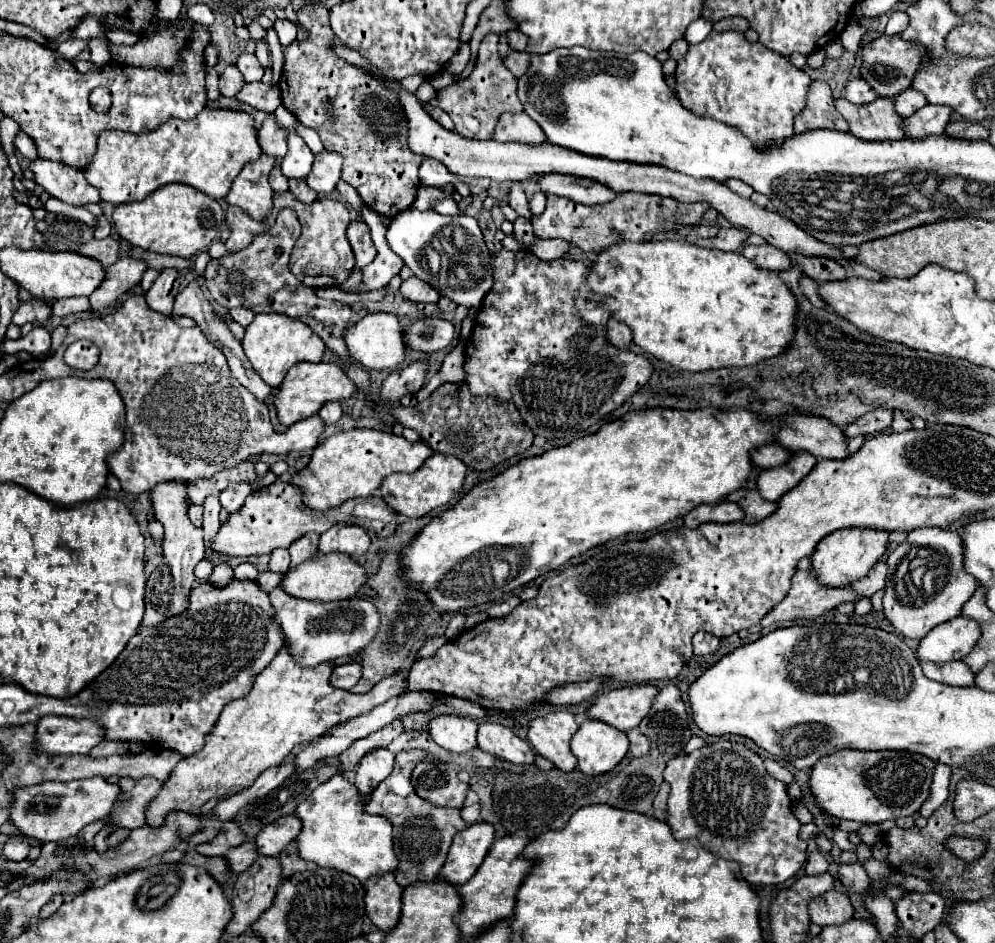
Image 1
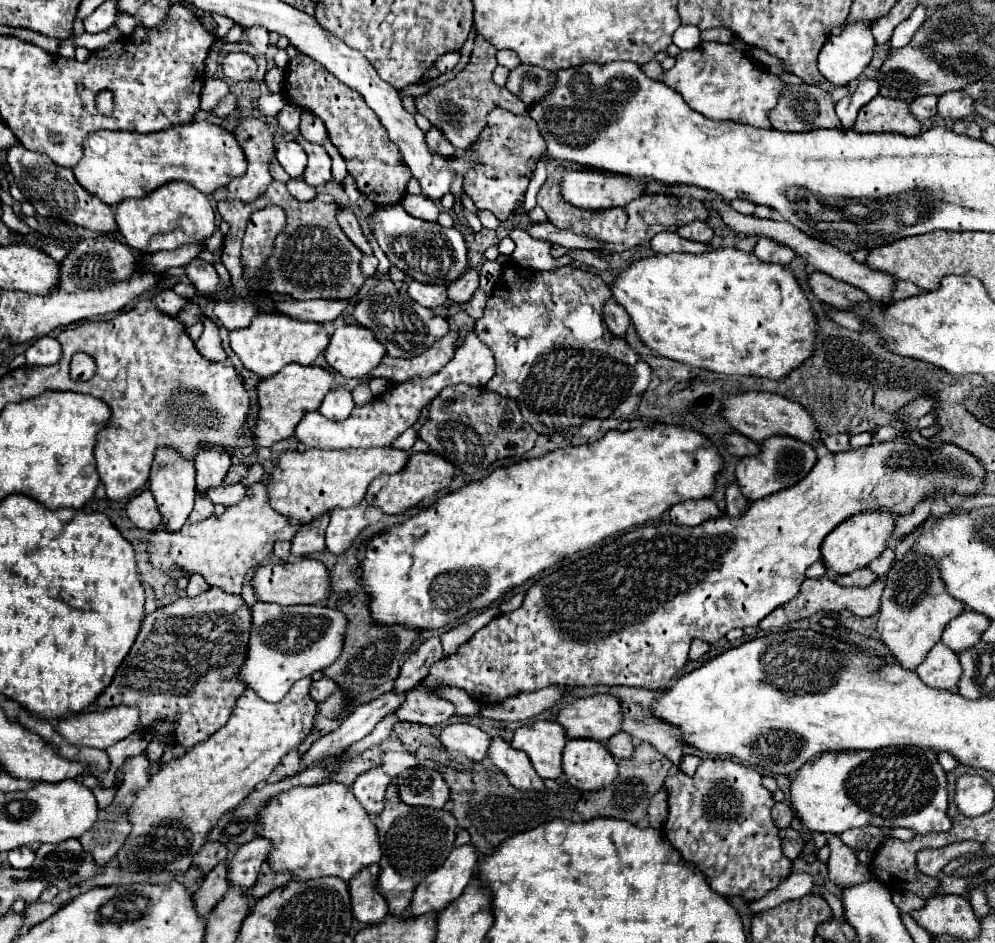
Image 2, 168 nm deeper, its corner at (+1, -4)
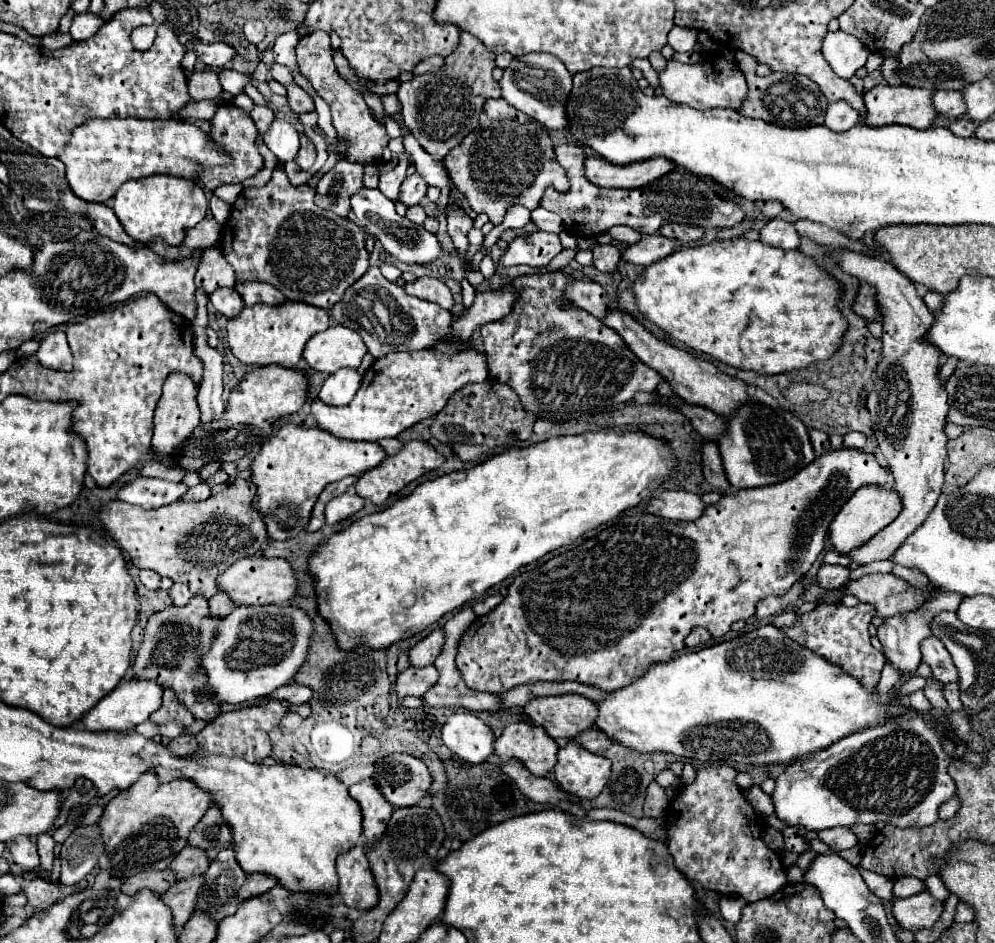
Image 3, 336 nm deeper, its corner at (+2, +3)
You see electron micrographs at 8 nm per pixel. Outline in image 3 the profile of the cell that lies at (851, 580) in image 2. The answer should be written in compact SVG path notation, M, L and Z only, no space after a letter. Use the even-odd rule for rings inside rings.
M822 564L820 570L818 570L818 584L826 590L836 590L840 588L842 584L848 582L852 574L852 568L846 568L846 566L828 566L828 564Z

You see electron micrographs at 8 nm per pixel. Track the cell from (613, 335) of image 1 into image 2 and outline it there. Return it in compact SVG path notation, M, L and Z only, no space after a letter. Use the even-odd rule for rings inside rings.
M609 299L603 303L603 321L615 337L623 337L631 323L631 319L627 317L627 311L615 299Z

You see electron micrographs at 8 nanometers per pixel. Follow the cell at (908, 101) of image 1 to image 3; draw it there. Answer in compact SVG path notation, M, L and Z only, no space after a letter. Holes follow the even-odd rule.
M936 90L932 96L932 106L938 114L948 116L948 118L958 118L966 112L962 94L954 90Z

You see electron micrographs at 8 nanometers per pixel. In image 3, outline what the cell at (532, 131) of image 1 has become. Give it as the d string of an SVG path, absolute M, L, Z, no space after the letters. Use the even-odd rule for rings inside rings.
M502 98L486 100L478 128L448 152L444 166L472 210L484 212L496 226L502 224L504 212L512 204L534 210L546 186L552 186L552 180L562 172L554 160L554 146L546 128Z

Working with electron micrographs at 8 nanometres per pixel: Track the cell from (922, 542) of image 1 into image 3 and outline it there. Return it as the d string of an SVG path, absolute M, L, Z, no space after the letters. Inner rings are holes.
M896 564L892 572L898 578L902 578L904 582L908 582L910 586L914 586L916 590L922 590L926 594L926 600L922 602L922 606L918 606L918 610L912 610L912 612L906 612L906 614L896 614L894 618L884 618L882 626L878 626L878 640L884 646L886 660L892 662L896 670L914 672L918 668L920 660L922 660L920 658L920 642L930 636L930 622L934 622L934 616L938 616L940 612L956 612L960 602L962 602L962 596L934 588L930 578L926 578L926 574L922 574L922 570L914 570L914 568Z

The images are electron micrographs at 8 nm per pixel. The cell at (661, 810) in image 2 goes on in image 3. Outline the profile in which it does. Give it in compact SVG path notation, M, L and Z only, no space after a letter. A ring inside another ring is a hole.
M652 782L652 784L648 786L646 800L644 800L644 816L648 816L648 818L658 818L658 816L662 816L662 812L666 810L666 806L668 806L666 790L664 790L658 782Z

